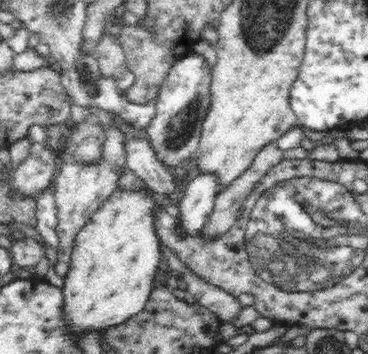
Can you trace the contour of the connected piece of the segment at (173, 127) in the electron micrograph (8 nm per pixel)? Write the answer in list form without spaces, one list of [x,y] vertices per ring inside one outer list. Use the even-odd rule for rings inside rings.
[[[191,48],[174,60],[159,86],[156,116],[146,132],[160,162],[170,168],[178,167],[182,160],[192,159],[199,148],[202,122],[212,104],[213,68],[202,54]]]

